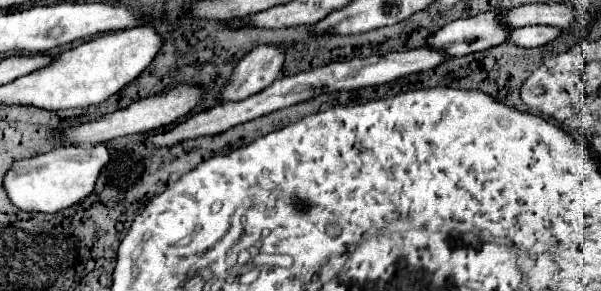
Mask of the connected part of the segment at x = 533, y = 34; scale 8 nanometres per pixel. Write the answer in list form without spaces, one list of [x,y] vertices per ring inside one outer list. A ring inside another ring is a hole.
[[[522,26],[512,30],[510,42],[516,46],[534,48],[534,46],[544,46],[550,40],[556,40],[560,34],[562,30],[554,26]]]

